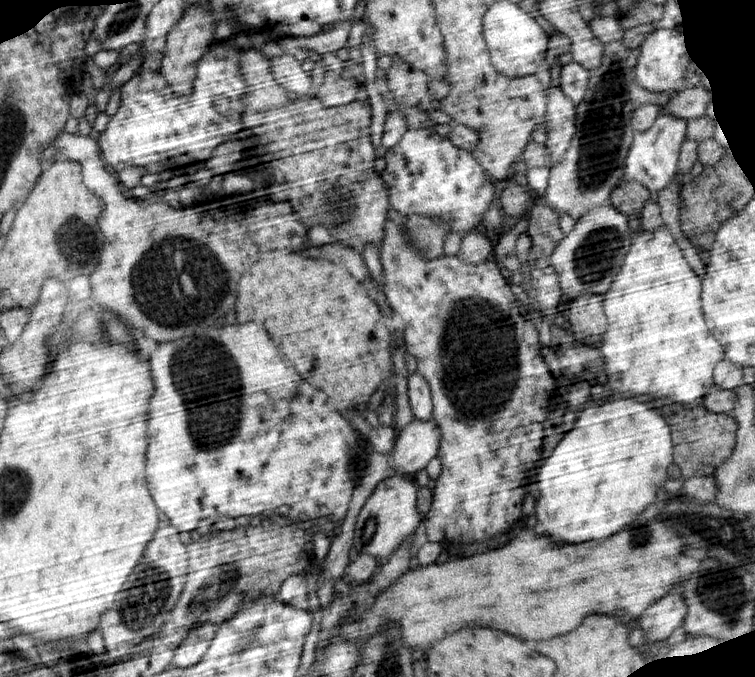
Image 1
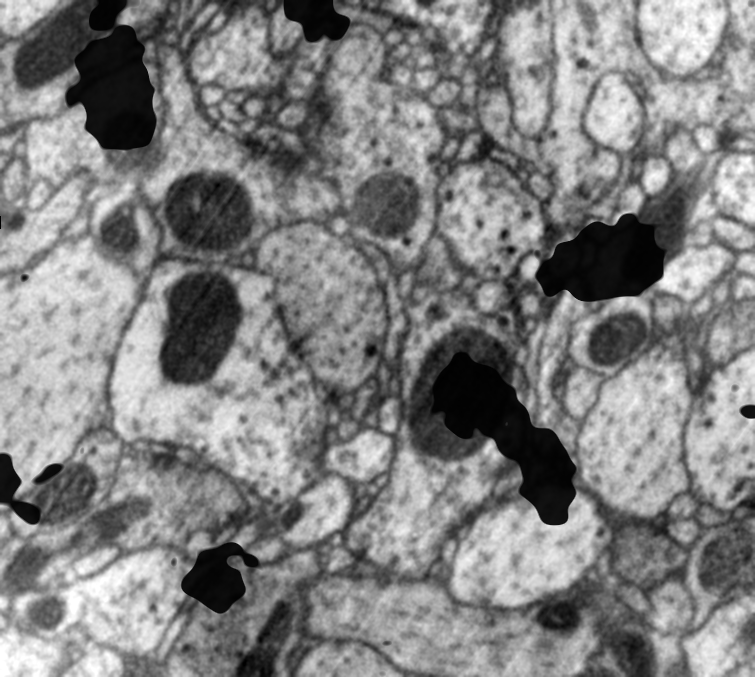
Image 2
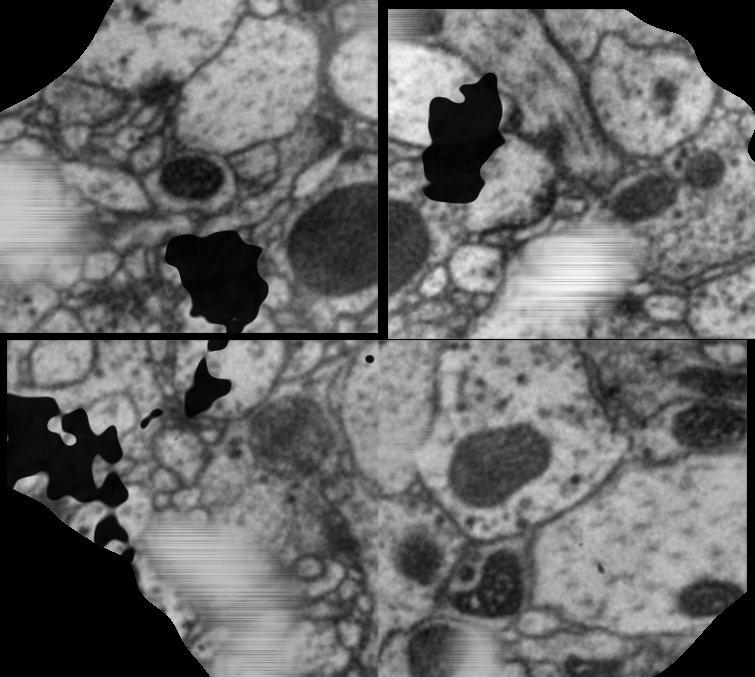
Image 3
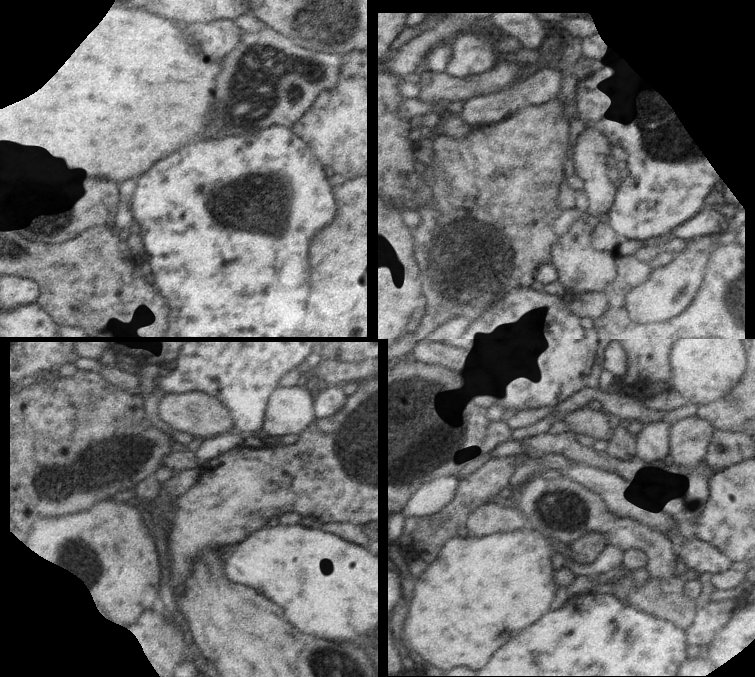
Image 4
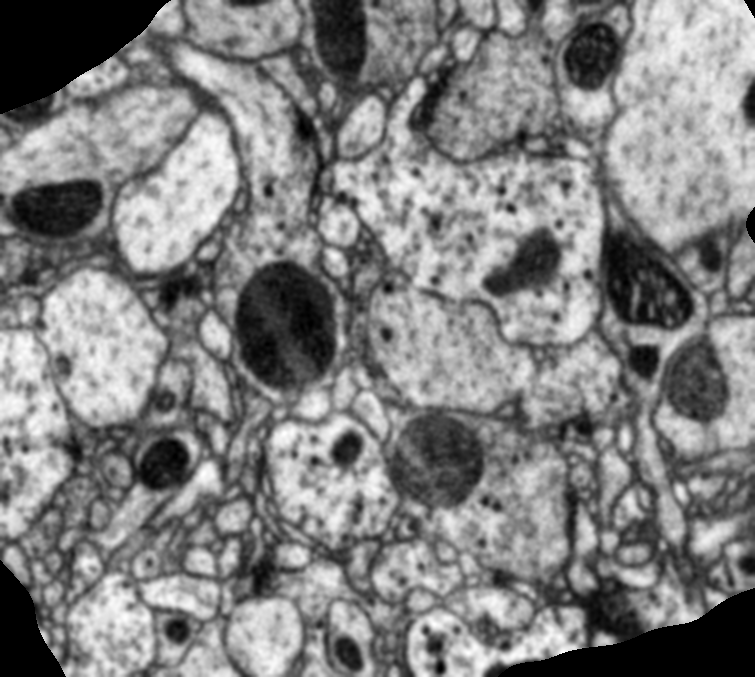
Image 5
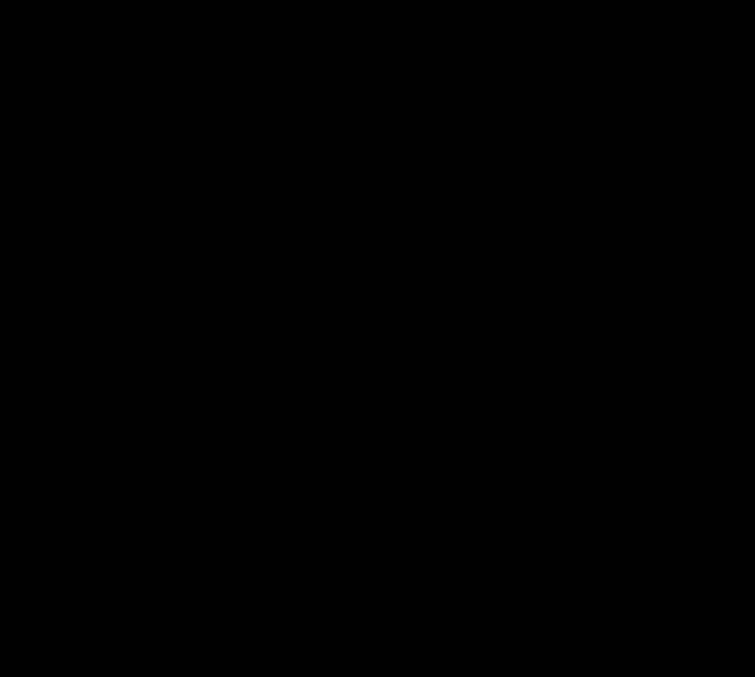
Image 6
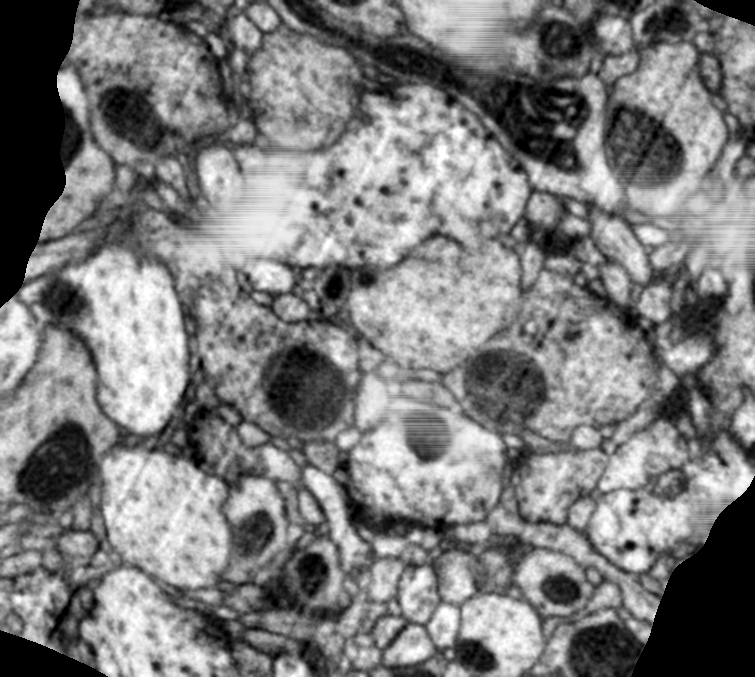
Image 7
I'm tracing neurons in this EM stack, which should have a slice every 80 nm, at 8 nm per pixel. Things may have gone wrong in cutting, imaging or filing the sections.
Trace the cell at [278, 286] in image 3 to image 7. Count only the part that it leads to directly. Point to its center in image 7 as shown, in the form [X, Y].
[372, 398]

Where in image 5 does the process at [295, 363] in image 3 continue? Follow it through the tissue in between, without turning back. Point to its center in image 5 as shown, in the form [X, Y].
[367, 406]

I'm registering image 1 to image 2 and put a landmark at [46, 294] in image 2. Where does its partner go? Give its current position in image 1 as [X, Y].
[53, 419]

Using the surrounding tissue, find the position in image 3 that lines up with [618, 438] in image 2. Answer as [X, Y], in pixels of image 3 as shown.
[260, 100]

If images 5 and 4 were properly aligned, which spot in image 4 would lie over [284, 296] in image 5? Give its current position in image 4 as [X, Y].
[372, 444]

